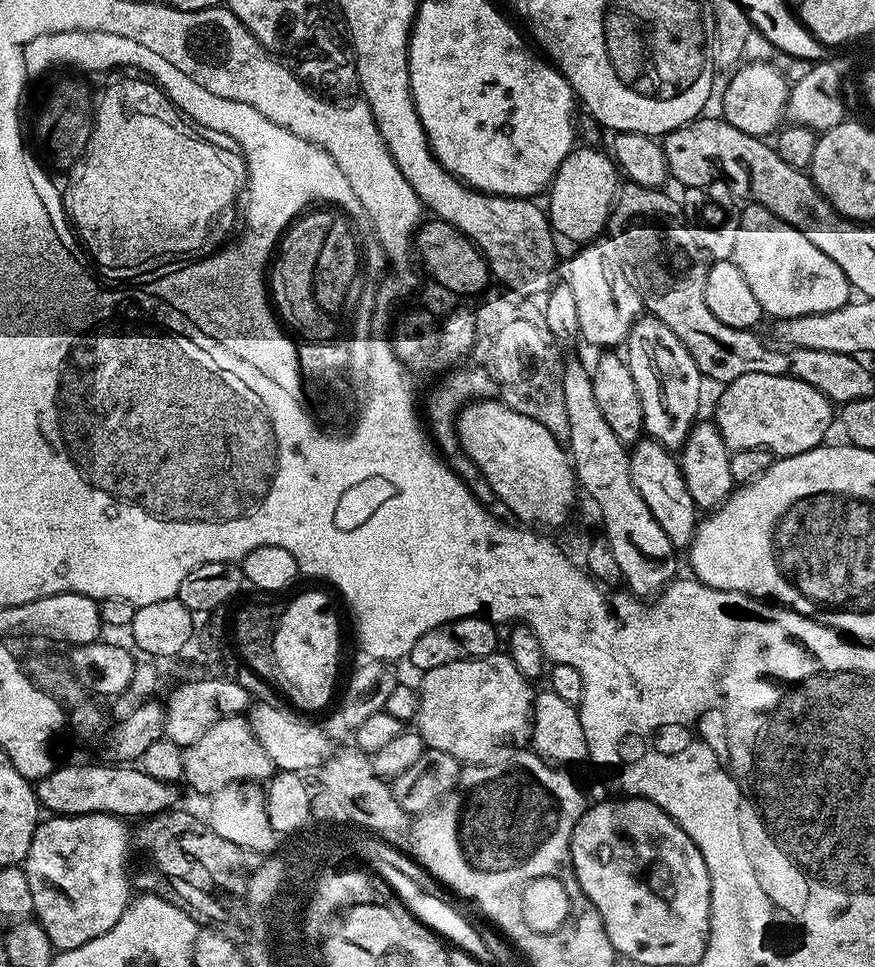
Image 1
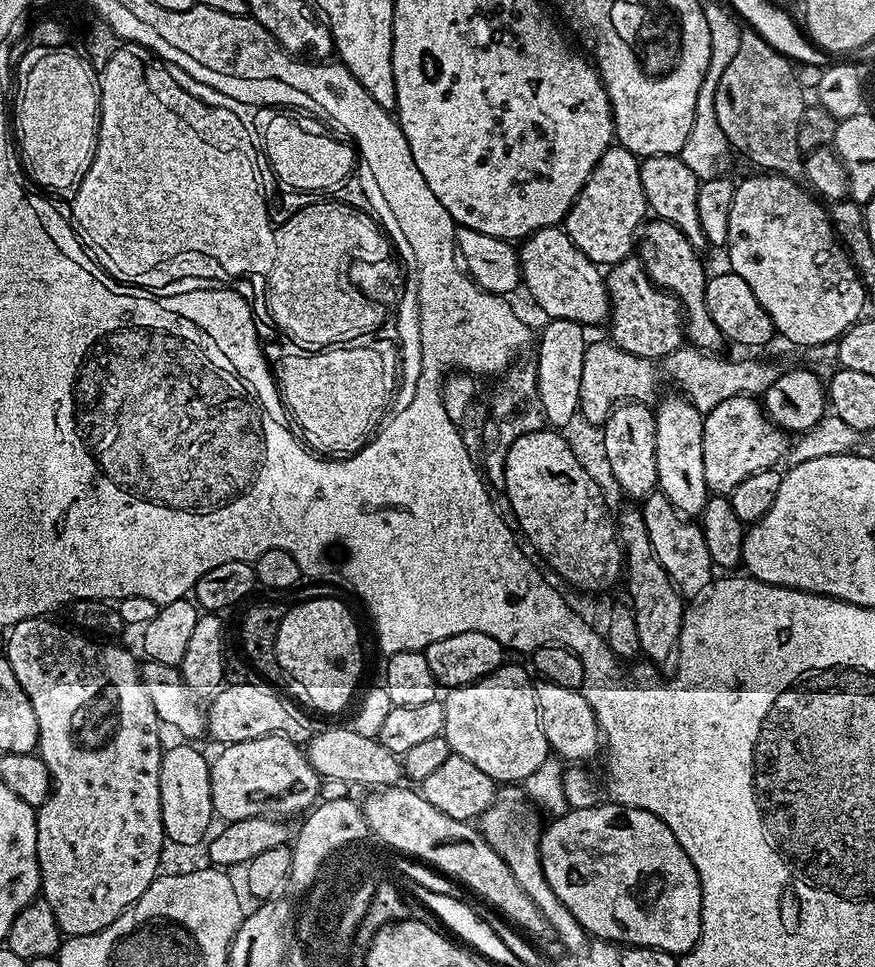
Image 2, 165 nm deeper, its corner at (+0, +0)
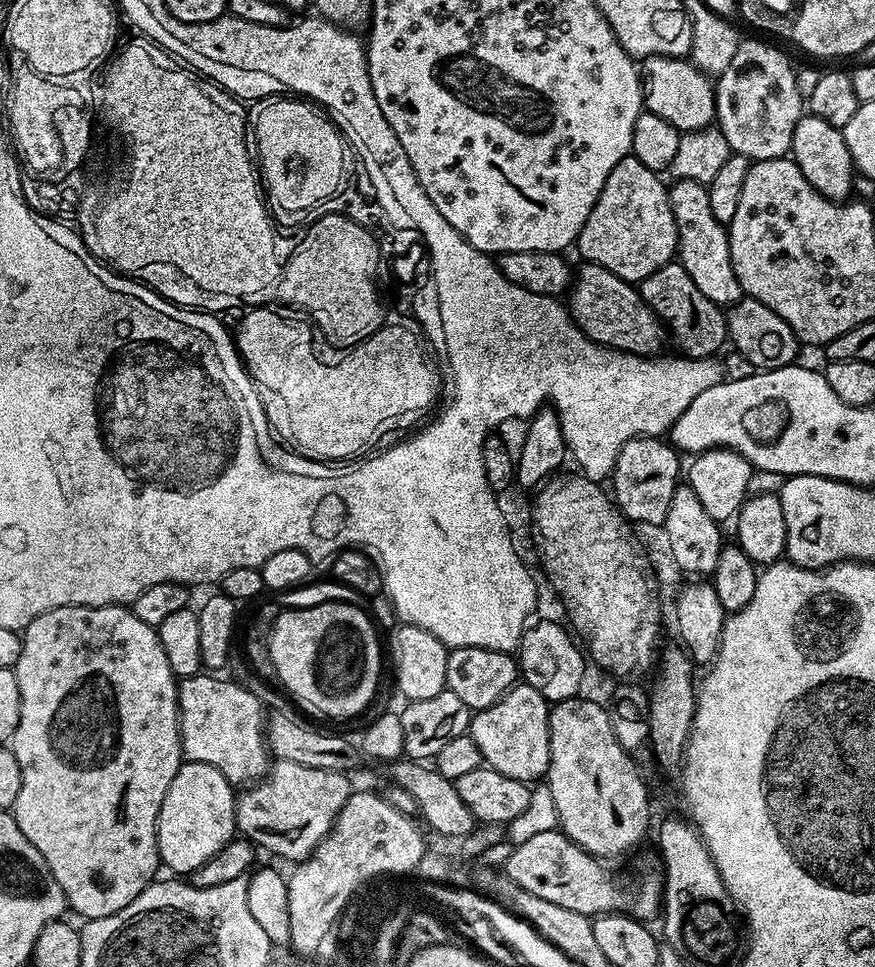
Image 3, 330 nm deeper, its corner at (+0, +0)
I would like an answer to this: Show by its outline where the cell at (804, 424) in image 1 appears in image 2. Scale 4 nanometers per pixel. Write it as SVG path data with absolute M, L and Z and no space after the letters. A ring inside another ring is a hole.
M751 396L726 398L704 416L702 434L702 463L706 469L706 486L709 493L727 494L758 470L776 468L785 459L790 440L783 428L777 428L768 419L761 401Z

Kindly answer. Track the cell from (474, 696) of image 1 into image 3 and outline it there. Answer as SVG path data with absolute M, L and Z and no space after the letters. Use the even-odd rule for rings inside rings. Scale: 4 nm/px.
M517 682L494 706L479 709L473 715L470 734L478 742L484 764L498 770L498 774L506 774L506 778L539 781L547 773L550 762L549 711L548 699L523 682Z

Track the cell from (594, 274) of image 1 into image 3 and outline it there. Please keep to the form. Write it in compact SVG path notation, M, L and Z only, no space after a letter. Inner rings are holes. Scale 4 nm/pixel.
M678 262L654 270L654 274L650 274L646 279L640 281L638 291L641 298L646 302L646 306L650 306L650 310L664 325L671 343L673 340L681 348L677 349L687 359L701 360L707 356L715 357L717 355L716 351L723 344L727 345L729 343L728 318L725 309L719 304L710 302L710 298L706 298L706 294L702 294L702 290L698 290L698 286L694 286L694 278L690 278L690 274L686 274L686 270Z

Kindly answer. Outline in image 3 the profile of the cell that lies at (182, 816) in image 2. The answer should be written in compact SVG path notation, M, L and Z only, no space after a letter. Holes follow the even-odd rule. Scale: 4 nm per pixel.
M202 762L181 763L162 806L156 823L156 841L163 867L173 868L173 873L191 874L210 862L223 847L237 835L236 798L234 785L214 766Z

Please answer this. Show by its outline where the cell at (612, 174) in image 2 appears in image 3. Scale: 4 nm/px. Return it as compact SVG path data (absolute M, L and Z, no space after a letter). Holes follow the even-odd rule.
M631 154L624 156L622 162L610 170L610 178L606 178L602 194L598 194L598 202L594 202L594 210L590 210L590 218L586 218L574 245L575 251L580 251L581 261L602 266L633 286L654 274L654 270L673 263L678 252L678 230L674 210L670 210L669 185L660 179L657 172L642 166L642 162Z

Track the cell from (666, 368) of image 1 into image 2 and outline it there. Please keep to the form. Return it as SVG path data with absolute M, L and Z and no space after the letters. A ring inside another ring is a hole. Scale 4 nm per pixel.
M673 390L669 396L663 396L659 397L654 408L657 428L654 454L657 458L658 491L670 498L670 506L674 506L674 510L686 517L696 518L703 513L710 495L706 486L706 469L702 463L704 416L679 391Z

